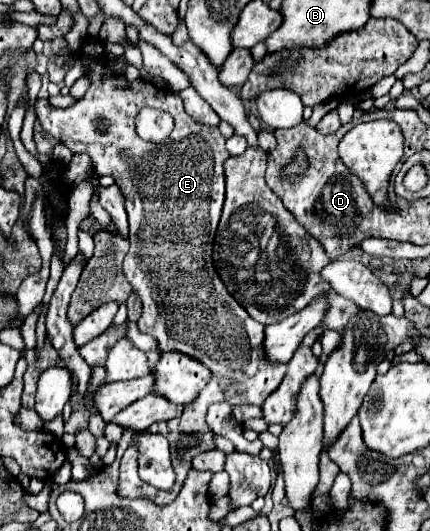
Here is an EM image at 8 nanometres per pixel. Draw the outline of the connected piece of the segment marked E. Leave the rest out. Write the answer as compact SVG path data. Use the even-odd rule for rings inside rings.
M87 41L83 45L81 51L72 52L68 49L66 53L58 50L56 55L57 67L65 64L71 68L78 60L86 59L87 73L91 79L91 89L83 95L83 99L79 103L75 103L75 107L69 109L59 109L59 107L51 107L47 100L37 100L35 102L35 113L37 119L43 127L45 133L49 133L51 129L51 137L59 139L63 145L67 145L73 153L87 153L95 165L95 173L97 175L111 175L117 183L117 187L121 189L121 193L127 199L127 215L129 215L129 253L123 261L123 273L127 277L127 281L133 285L133 289L137 291L137 295L143 301L143 315L137 321L139 331L153 335L159 343L161 351L181 351L187 353L191 357L195 357L197 361L205 363L205 367L211 369L213 377L209 381L209 385L201 391L199 399L195 399L193 403L185 405L183 415L169 419L169 421L161 421L161 423L153 423L147 433L159 433L163 437L169 439L171 445L171 453L173 453L173 467L175 467L175 485L169 491L158 490L155 487L143 482L138 475L137 458L139 451L137 445L127 447L121 459L119 469L119 487L117 493L121 497L149 497L153 499L157 505L165 505L171 503L179 489L183 487L187 469L192 466L192 459L201 453L201 449L197 445L187 447L187 449L179 449L177 443L183 437L193 437L199 443L199 431L201 429L209 429L205 423L205 413L209 403L215 401L225 401L231 405L241 405L241 403L253 403L253 405L261 405L279 385L281 379L285 377L287 365L275 365L269 363L265 359L265 349L263 349L263 341L265 341L265 325L257 323L225 289L223 281L219 279L215 267L213 267L213 237L217 231L217 223L221 217L221 207L223 207L223 199L225 199L225 175L223 175L223 163L229 157L229 151L225 149L225 137L219 133L217 127L207 127L201 123L195 123L183 109L183 101L177 99L177 95L173 95L167 89L159 89L153 83L135 79L135 81L127 81L123 75L105 75L103 73L103 61L105 61L105 51L103 45L97 41ZM143 107L155 107L161 111L167 111L173 115L175 119L175 129L169 137L169 143L179 141L179 145L157 145L157 143L149 143L145 139L141 139L135 131L135 117ZM119 153L125 153L125 159L119 157Z

